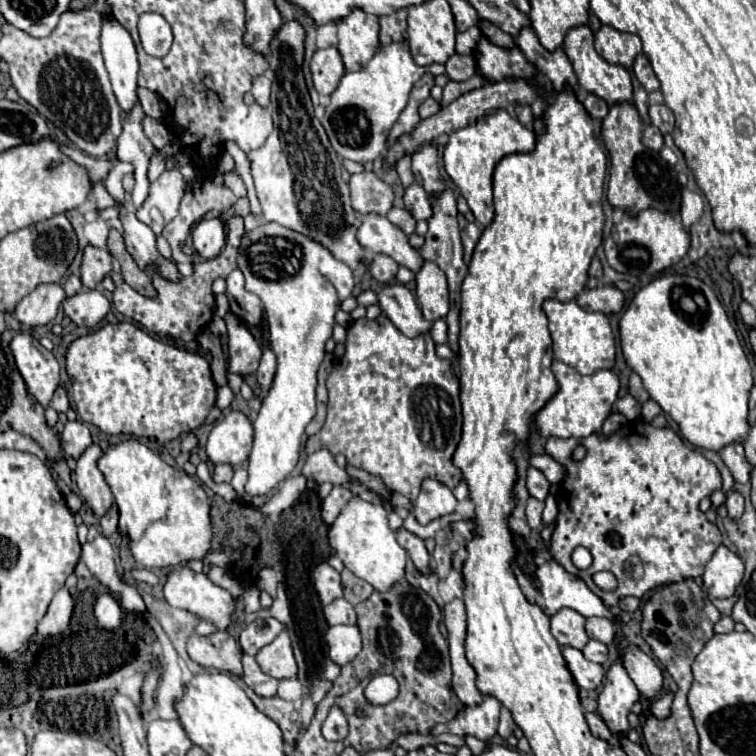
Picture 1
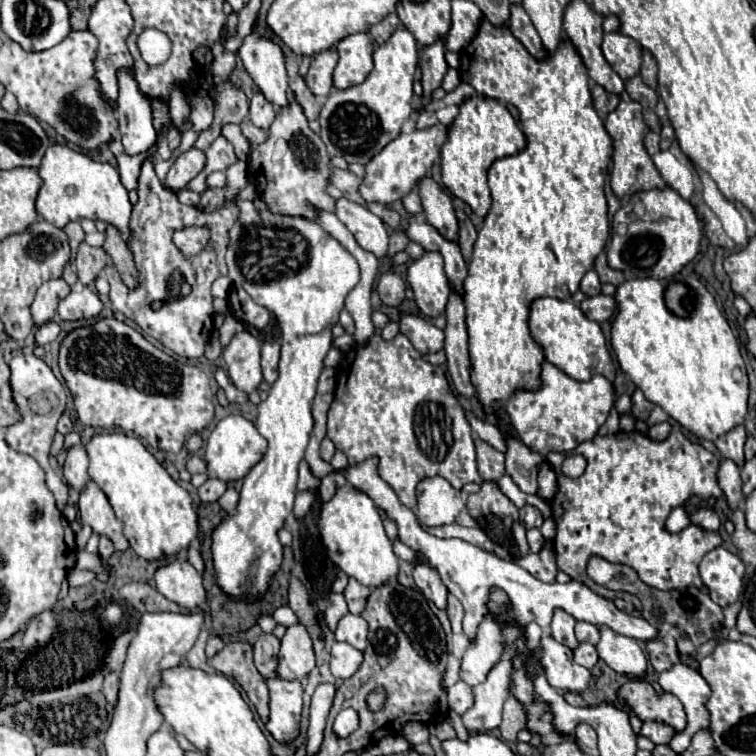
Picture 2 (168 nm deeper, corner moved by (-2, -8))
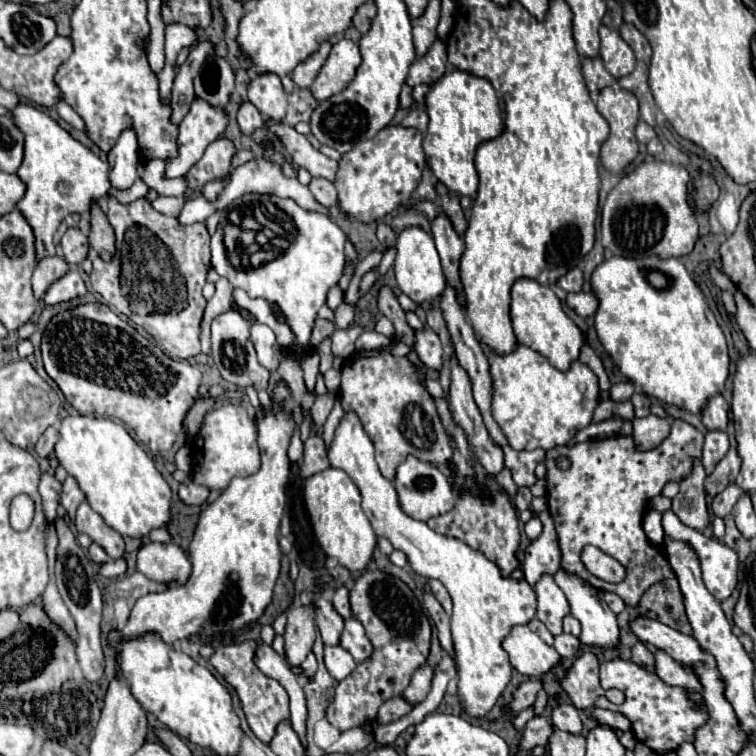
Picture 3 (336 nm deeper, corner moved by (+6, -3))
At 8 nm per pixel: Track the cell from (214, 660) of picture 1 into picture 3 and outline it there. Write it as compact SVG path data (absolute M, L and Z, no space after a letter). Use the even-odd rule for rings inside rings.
M243 641L239 645L235 645L235 643L223 645L223 647L215 649L215 653L209 657L209 663L217 669L217 673L221 673L225 677L225 681L229 685L235 687L235 691L237 691L237 695L241 699L241 705L243 705L243 711L245 711L245 717L247 717L247 723L249 723L251 731L261 741L269 743L273 733L275 733L277 723L281 719L289 717L289 697L287 697L285 689L275 679L269 679L267 675L263 675L257 669L257 665L253 663L255 647L257 647L257 641Z

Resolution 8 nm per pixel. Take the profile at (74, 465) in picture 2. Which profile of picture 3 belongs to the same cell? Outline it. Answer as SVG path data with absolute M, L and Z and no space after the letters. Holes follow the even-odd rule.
M67 475L67 479L63 481L61 505L67 509L69 517L75 515L75 509L79 507L81 501L83 501L83 491L79 491L79 483L75 483L75 479L71 479L71 475Z

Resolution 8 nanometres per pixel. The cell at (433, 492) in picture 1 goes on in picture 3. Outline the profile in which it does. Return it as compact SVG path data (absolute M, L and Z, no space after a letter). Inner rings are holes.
M409 455L399 467L397 467L397 477L395 477L395 489L399 493L399 501L403 511L419 521L427 521L431 517L443 515L455 507L455 495L451 483L445 479L445 475L433 467L431 463L423 463L417 457Z

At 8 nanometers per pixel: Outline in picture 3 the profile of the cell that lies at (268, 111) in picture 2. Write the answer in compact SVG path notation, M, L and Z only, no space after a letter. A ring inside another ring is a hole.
M245 101L245 103L241 103L241 107L237 111L237 123L245 135L251 135L255 129L263 127L265 119L251 101Z

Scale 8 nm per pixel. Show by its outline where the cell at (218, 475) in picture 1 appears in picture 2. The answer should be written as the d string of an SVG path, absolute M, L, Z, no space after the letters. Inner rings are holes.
M207 480L203 486L197 488L197 494L201 498L201 502L217 502L223 492L227 490L227 484L221 480Z

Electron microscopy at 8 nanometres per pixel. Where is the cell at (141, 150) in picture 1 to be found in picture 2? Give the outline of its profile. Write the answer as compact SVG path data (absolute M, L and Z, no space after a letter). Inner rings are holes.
M149 160L141 168L137 192L139 192L139 202L133 206L133 214L131 214L131 222L129 222L129 234L127 234L127 242L129 242L129 248L135 256L135 266L137 266L137 272L139 272L137 286L127 288L121 282L117 272L105 272L109 286L111 286L111 290L109 290L111 304L123 316L137 322L149 336L159 340L165 348L173 350L175 354L179 354L183 358L201 358L205 354L205 346L211 340L211 332L213 332L213 314L215 312L213 312L211 284L219 276L227 274L227 264L225 264L227 232L229 232L231 224L235 224L235 220L239 218L239 208L227 206L227 208L217 210L217 212L203 212L203 210L197 210L195 206L181 204L175 194L171 194L169 190L165 190L161 186L161 182L159 182L159 178L153 170L153 164ZM189 226L209 228L209 242L195 256L185 256L173 242L173 232L189 228Z

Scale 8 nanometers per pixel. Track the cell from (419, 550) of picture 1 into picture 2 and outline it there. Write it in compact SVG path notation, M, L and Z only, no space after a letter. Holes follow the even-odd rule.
M417 560L415 570L413 570L413 578L427 600L431 600L441 610L447 606L447 588L439 580L439 574L429 564Z

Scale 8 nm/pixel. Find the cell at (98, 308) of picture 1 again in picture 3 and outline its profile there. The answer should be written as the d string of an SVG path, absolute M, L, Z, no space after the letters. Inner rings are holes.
M71 269L67 275L63 275L59 281L55 281L47 289L43 301L47 305L57 305L57 303L65 303L65 301L71 301L77 297L85 297L85 293L87 293L87 289L85 289L85 283L83 283L79 271Z

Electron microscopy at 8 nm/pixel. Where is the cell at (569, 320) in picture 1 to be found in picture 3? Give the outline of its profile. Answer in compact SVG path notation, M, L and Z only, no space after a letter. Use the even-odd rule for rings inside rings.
M519 279L511 289L511 321L517 341L541 353L555 369L569 371L571 363L579 359L579 351L585 345L585 333L567 317L557 295L547 285L533 279Z

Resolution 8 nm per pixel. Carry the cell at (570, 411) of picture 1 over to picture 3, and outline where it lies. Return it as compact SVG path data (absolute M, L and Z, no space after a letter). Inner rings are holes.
M519 345L517 351L503 357L487 351L487 357L491 363L491 377L493 377L493 419L507 435L507 441L513 449L531 451L541 447L549 451L557 445L569 443L579 429L591 423L593 411L599 403L599 379L585 363L575 361L567 373L561 373L559 369L549 365L549 361L543 355L525 345Z

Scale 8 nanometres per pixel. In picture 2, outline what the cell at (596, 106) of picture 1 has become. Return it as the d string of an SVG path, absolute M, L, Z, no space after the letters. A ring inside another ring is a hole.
M595 84L591 88L591 94L593 94L593 104L595 104L595 110L599 112L599 116L607 116L609 112L613 112L619 104L619 94L613 94L613 92L607 92L603 86Z

